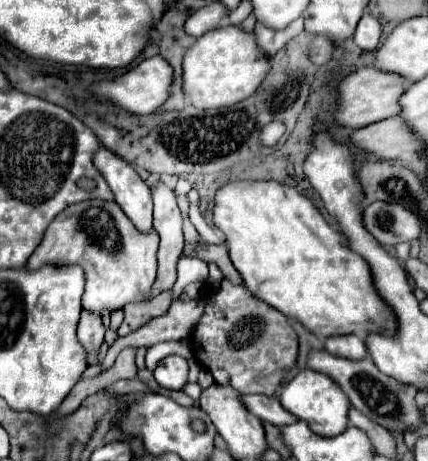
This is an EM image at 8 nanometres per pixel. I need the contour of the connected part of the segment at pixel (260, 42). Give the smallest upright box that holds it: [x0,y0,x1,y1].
[255,23,303,59]

